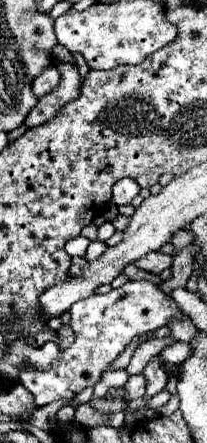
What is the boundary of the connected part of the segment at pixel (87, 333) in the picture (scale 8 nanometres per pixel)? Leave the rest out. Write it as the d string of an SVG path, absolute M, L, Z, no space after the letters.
M126 282L120 288L112 288L108 294L94 294L86 300L78 300L70 308L70 328L76 334L74 344L62 352L56 368L42 372L26 366L20 370L20 380L32 392L38 406L74 398L86 386L94 386L100 380L106 366L118 358L134 336L162 328L174 316L182 316L176 302L150 282Z

